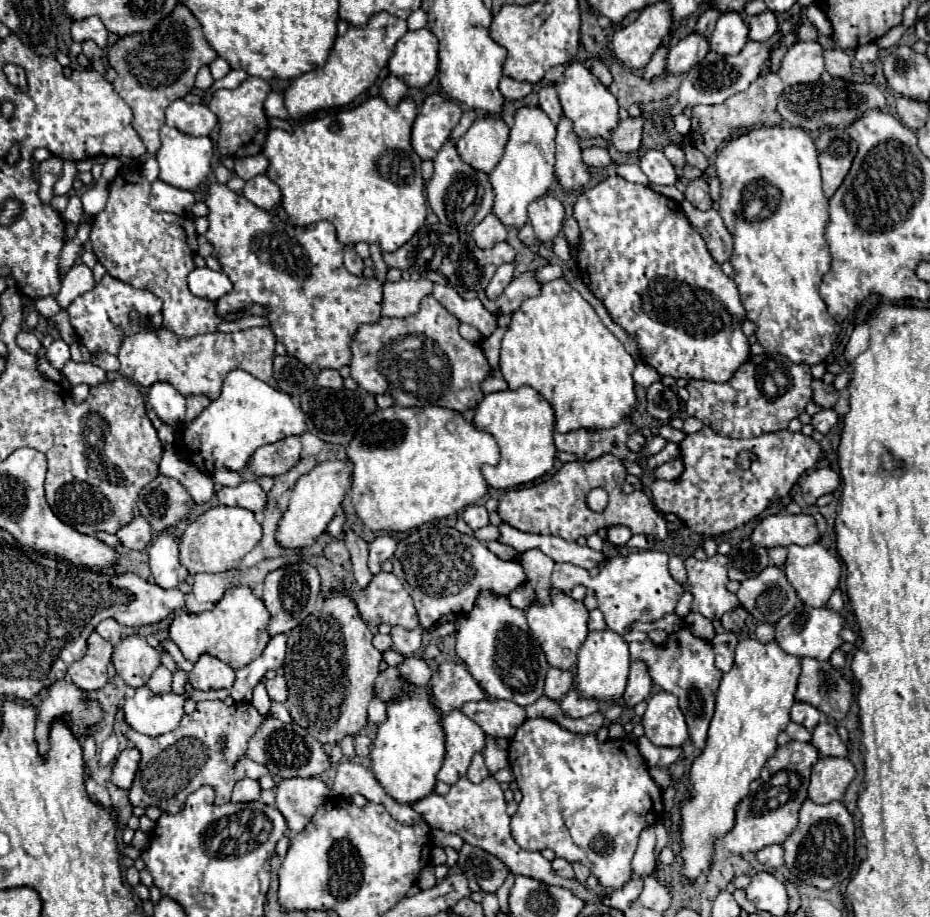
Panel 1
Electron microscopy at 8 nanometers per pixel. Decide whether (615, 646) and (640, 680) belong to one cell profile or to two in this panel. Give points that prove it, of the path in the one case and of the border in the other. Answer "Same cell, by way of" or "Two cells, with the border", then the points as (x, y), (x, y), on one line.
Two cells, with the border (621, 701), (622, 695), (626, 690), (631, 662)

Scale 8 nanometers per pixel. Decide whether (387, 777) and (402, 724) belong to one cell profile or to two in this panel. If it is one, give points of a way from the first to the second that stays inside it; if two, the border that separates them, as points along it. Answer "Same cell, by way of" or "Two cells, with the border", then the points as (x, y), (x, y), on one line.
Same cell, by way of (396, 757)

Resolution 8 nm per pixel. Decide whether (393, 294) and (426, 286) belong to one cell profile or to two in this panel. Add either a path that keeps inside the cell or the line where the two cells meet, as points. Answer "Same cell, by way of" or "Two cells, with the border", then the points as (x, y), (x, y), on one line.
Same cell, by way of (409, 293)

